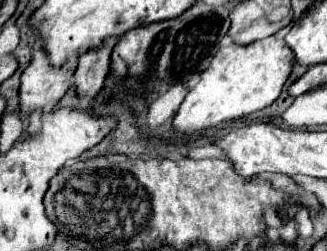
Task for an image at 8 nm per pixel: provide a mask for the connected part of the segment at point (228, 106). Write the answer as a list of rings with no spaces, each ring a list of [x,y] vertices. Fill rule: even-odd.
[[[290,23],[288,26],[279,30],[276,34],[264,38],[264,40],[256,40],[252,44],[224,44],[212,58],[210,66],[200,74],[198,84],[188,92],[188,96],[184,98],[180,110],[174,116],[174,130],[176,132],[200,132],[206,130],[210,126],[218,126],[220,122],[228,122],[234,118],[244,118],[252,112],[258,112],[266,106],[270,106],[282,92],[282,86],[286,84],[290,72],[292,72],[292,64],[294,64],[294,52],[290,50],[290,46],[286,44],[284,36],[290,30]]]

